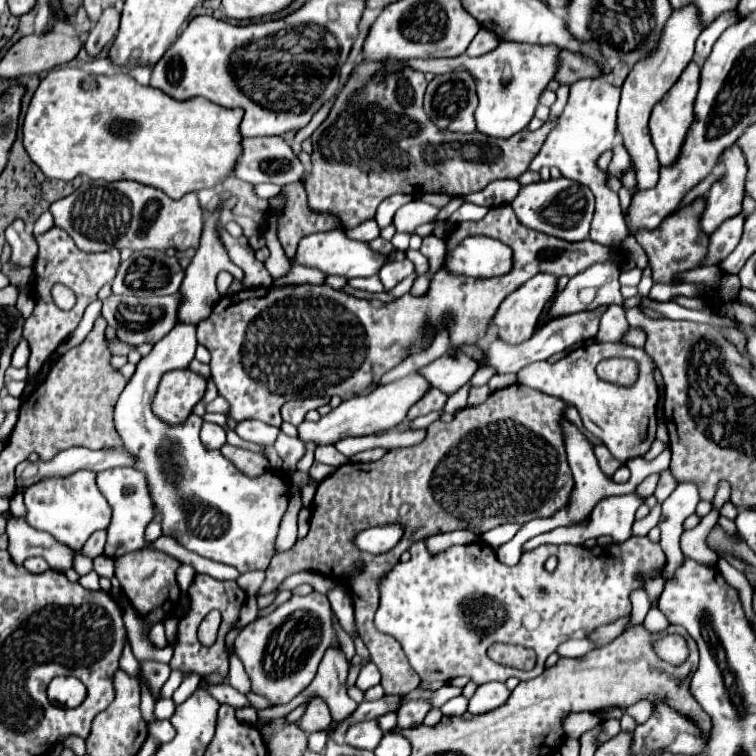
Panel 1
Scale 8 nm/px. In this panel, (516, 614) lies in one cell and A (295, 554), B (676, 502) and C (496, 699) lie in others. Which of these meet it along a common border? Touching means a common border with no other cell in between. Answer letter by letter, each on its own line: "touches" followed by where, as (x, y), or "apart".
A: touches (401, 648)
B: touches (664, 555)
C: touches (492, 680)

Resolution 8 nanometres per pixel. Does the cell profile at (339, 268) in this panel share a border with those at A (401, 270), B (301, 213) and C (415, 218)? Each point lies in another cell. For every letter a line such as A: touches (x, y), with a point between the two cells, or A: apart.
A: touches (381, 267)
B: touches (311, 234)
C: apart

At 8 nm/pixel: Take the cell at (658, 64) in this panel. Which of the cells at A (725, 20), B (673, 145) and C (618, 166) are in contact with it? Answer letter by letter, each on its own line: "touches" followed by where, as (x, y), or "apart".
A: touches (695, 42)
B: touches (655, 104)
C: touches (627, 151)

